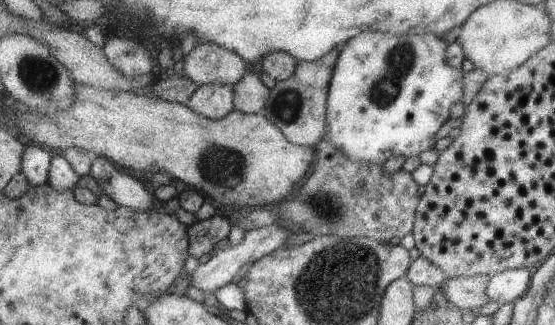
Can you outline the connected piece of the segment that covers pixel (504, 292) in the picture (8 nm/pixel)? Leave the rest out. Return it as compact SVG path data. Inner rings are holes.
M522 267L493 275L488 283L488 296L499 304L514 303L528 293L534 271L531 267Z

